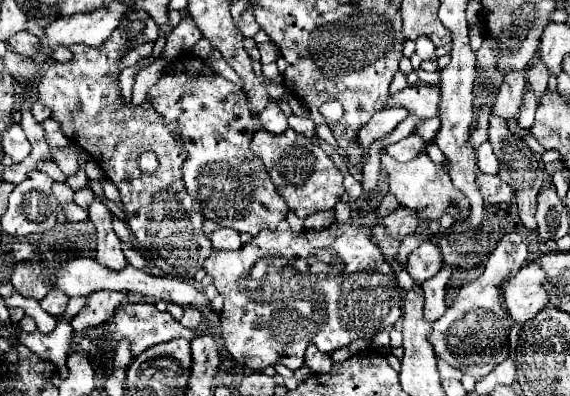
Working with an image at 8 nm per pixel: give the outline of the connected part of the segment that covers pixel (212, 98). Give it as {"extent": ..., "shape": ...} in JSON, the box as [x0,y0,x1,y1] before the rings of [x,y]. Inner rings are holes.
{"extent":[148,58,288,236],"shape":[[[184,58],[178,60],[176,66],[166,76],[162,76],[162,80],[156,86],[148,90],[148,100],[154,104],[156,112],[164,116],[166,124],[176,122],[180,128],[184,152],[188,154],[182,166],[184,184],[186,190],[200,202],[204,216],[220,226],[228,226],[238,232],[246,232],[250,236],[258,234],[262,228],[276,230],[276,226],[286,218],[288,206],[272,186],[260,158],[256,158],[250,150],[252,136],[260,126],[250,114],[246,94],[236,84],[212,72],[204,60]]]}

